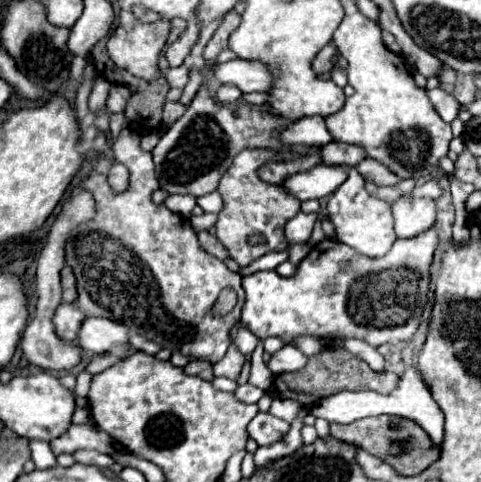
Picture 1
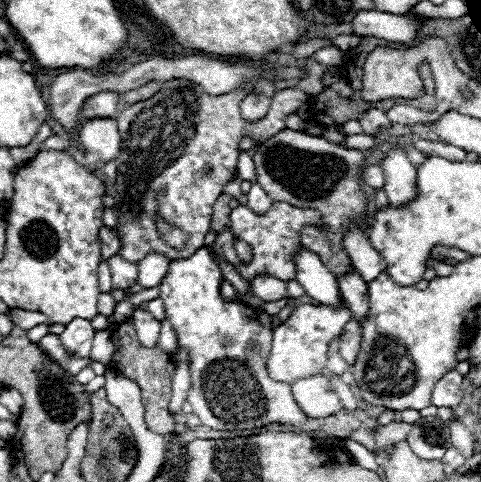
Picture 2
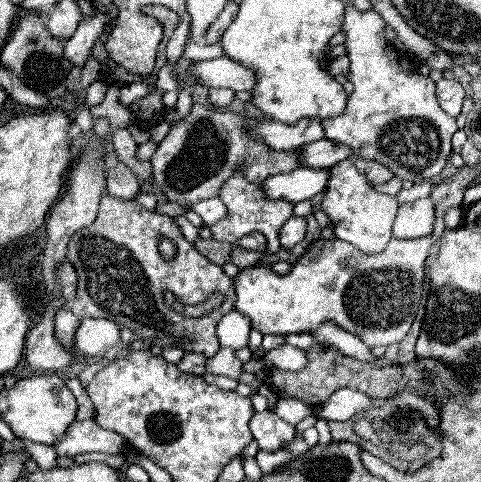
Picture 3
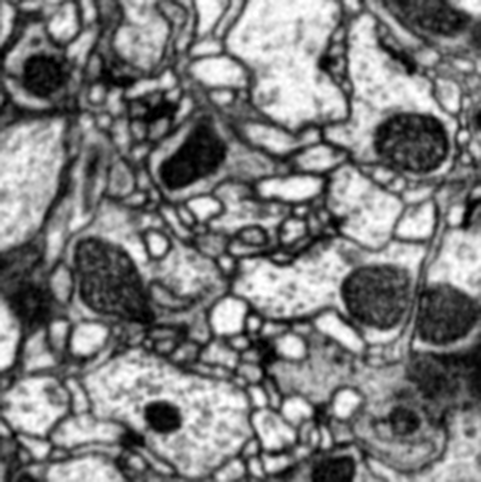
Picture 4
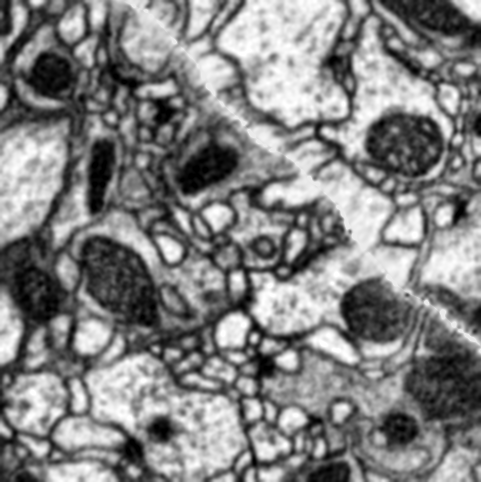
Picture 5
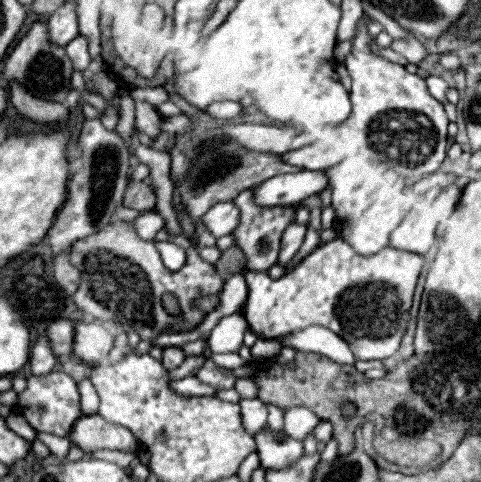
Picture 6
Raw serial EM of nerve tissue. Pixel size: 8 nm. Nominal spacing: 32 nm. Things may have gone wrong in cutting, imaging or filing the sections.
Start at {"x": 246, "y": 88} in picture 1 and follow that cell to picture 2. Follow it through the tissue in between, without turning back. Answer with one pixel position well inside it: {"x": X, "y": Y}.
{"x": 400, "y": 175}

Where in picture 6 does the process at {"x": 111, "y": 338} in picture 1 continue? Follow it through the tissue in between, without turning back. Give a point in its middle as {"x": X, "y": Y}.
{"x": 93, "y": 341}

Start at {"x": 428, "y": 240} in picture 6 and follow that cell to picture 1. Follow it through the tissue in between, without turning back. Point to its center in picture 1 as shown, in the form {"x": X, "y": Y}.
{"x": 411, "y": 217}

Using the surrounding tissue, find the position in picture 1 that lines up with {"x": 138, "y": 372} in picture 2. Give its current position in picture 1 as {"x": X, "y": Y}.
{"x": 326, "y": 383}

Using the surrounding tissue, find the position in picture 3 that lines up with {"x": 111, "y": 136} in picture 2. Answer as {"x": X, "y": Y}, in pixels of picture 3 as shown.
{"x": 101, "y": 325}

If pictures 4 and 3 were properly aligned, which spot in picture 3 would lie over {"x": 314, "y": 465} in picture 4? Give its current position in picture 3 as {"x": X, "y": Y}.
{"x": 311, "y": 463}

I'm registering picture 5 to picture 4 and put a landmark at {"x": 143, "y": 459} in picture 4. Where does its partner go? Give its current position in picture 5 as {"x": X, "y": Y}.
{"x": 140, "y": 471}

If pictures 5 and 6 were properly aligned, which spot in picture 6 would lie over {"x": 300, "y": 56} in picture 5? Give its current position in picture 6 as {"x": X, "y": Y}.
{"x": 298, "y": 60}

